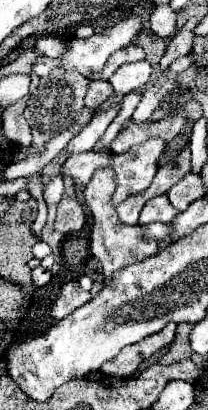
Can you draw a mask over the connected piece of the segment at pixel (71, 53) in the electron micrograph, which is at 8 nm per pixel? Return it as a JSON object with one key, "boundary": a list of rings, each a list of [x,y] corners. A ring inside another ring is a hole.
{"boundary":[[[128,17],[116,23],[112,29],[106,29],[102,35],[92,35],[86,39],[70,39],[66,43],[66,51],[58,59],[38,57],[36,61],[46,59],[50,71],[56,67],[64,67],[66,71],[78,71],[84,77],[92,77],[102,71],[106,59],[116,49],[132,43],[134,35],[138,35],[140,29],[142,29],[140,19]]]}

